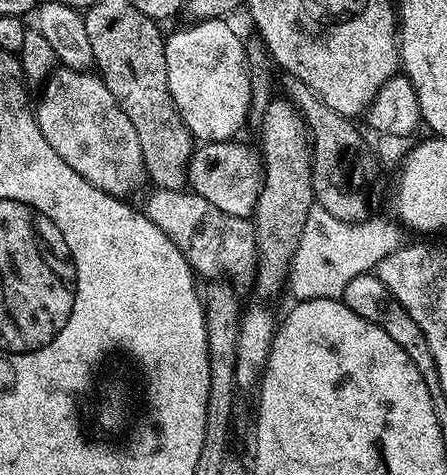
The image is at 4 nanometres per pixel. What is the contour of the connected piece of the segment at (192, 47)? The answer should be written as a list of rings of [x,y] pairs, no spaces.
[[[224,18],[192,22],[189,28],[167,37],[166,78],[174,106],[197,141],[230,140],[237,135],[235,132],[240,127],[245,127],[251,98],[248,66],[245,63],[245,41],[234,37]]]

